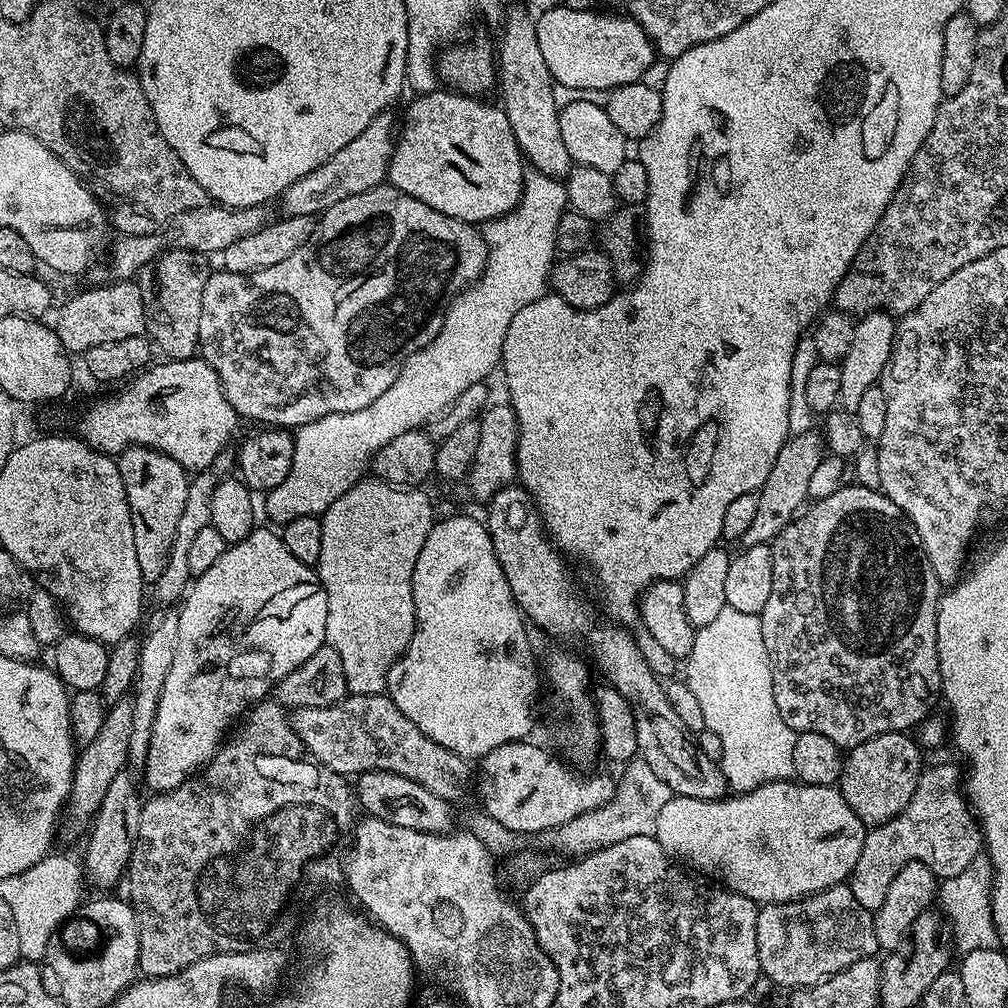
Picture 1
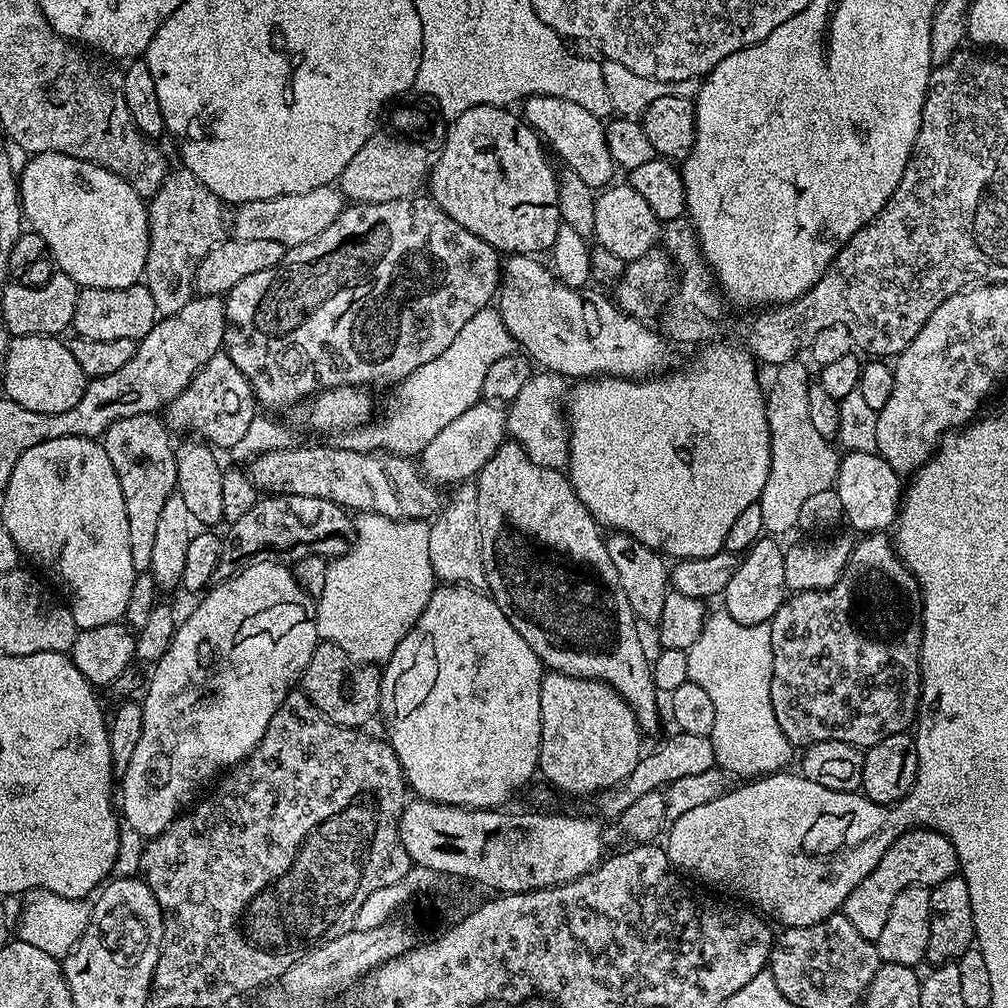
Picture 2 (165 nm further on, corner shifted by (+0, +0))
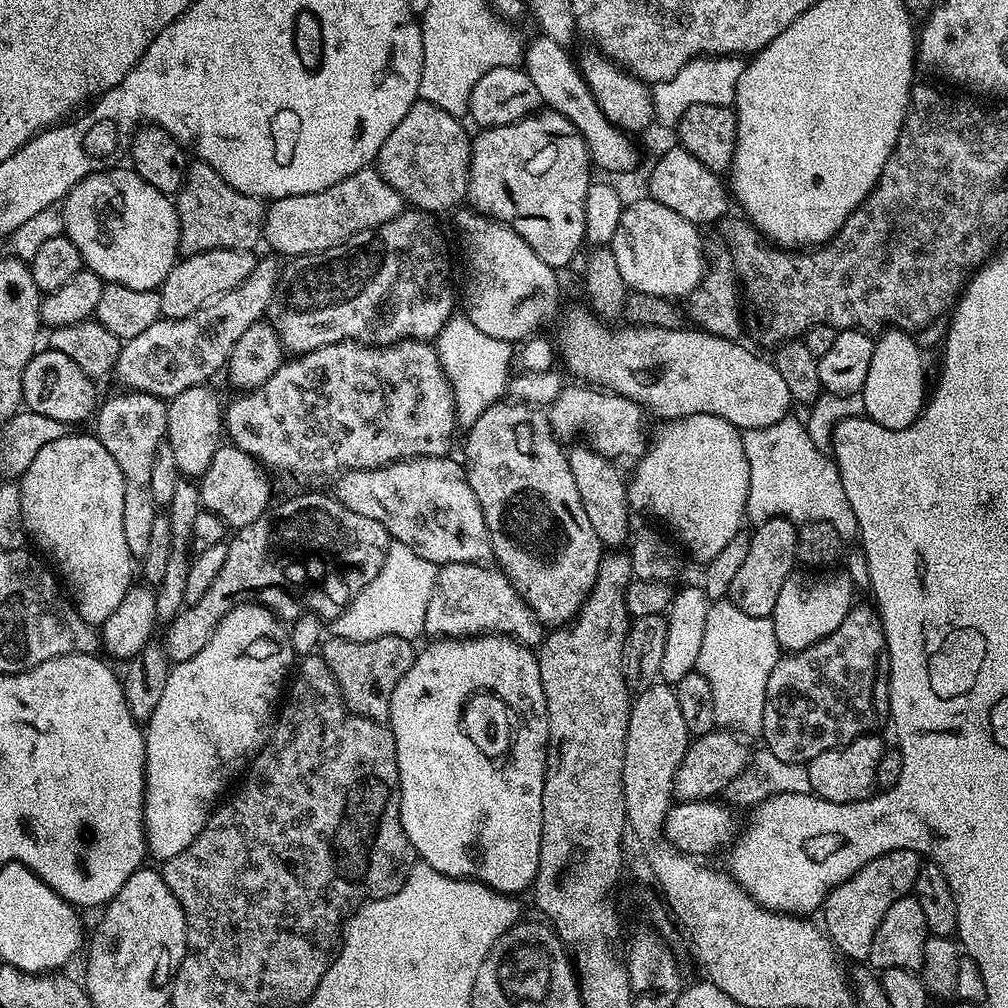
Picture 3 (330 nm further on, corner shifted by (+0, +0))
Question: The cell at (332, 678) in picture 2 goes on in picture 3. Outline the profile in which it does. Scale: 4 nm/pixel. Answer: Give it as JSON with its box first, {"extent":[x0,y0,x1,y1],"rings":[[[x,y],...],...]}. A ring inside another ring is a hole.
{"extent":[322,636,416,725],"rings":[[[332,636],[322,644],[324,661],[326,666],[330,666],[330,674],[334,674],[344,705],[354,714],[382,725],[387,725],[388,722],[394,686],[398,686],[406,670],[410,670],[416,660],[416,653],[413,641],[401,636],[383,636],[366,642],[354,642],[343,640],[340,636]]]}

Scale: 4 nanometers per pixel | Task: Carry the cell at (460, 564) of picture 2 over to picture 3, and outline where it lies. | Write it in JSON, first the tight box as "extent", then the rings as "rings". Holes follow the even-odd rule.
{"extent":[424,562,546,645],"rings":[[[454,562],[436,574],[436,590],[426,608],[424,632],[432,638],[467,638],[481,634],[511,636],[519,644],[539,645],[546,635],[545,625],[526,606],[504,573],[482,564]]]}

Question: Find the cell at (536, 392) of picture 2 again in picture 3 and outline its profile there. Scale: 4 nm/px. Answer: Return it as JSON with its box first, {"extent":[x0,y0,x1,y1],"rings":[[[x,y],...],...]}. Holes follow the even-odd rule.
{"extent":[546,386,650,458],"rings":[[[564,386],[560,397],[550,405],[546,415],[552,426],[552,433],[558,438],[564,436],[576,436],[579,432],[585,432],[590,439],[590,447],[599,456],[617,458],[616,456],[643,456],[650,436],[644,433],[645,409],[625,396],[615,395],[607,390],[601,390],[595,386],[576,386],[570,388]]]}

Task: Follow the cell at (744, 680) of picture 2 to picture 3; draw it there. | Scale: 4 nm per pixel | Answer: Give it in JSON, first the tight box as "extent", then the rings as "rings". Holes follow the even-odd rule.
{"extent":[696,598,781,737],"rings":[[[728,598],[709,603],[696,671],[710,682],[714,694],[714,718],[721,729],[745,737],[761,731],[766,682],[770,682],[770,670],[774,670],[781,652],[769,617],[746,614],[746,610],[738,610]]]}

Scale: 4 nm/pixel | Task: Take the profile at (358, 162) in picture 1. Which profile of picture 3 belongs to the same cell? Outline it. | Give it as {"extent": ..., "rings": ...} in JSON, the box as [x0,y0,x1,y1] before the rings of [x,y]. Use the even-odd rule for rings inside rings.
{"extent":[374,98,472,214],"rings":[[[418,98],[406,110],[406,118],[394,126],[390,138],[382,142],[374,167],[413,209],[433,214],[451,213],[465,203],[472,142],[470,132],[460,123],[457,117],[446,114],[446,110]]]}

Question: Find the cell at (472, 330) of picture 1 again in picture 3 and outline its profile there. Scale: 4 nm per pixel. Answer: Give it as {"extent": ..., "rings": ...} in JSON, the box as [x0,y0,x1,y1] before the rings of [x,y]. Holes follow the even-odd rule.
{"extent":[434,318,514,426],"rings":[[[453,318],[446,322],[446,326],[436,337],[434,347],[452,387],[456,423],[471,426],[478,422],[478,418],[490,405],[497,403],[505,395],[510,373],[514,368],[513,345],[506,340],[490,338],[490,334],[482,334],[482,330],[478,330],[478,326],[474,326],[474,322],[467,318]]]}

